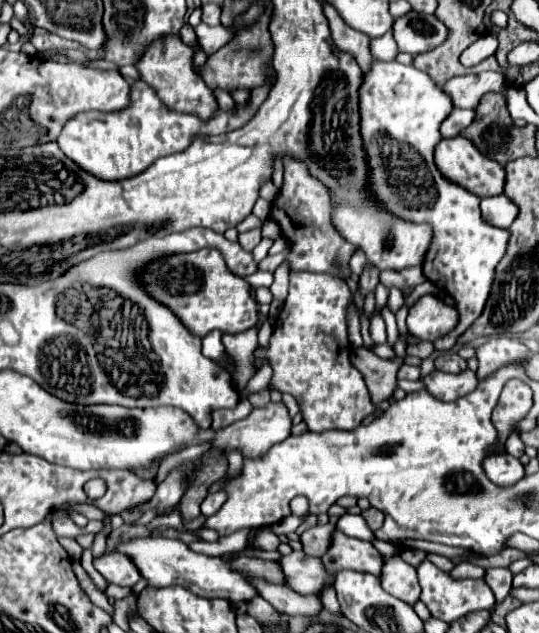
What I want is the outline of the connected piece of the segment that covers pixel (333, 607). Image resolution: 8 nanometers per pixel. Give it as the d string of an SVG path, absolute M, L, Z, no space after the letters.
M333 585L326 587L322 592L322 605L332 611L332 613L340 613L340 605L336 599L336 591Z

